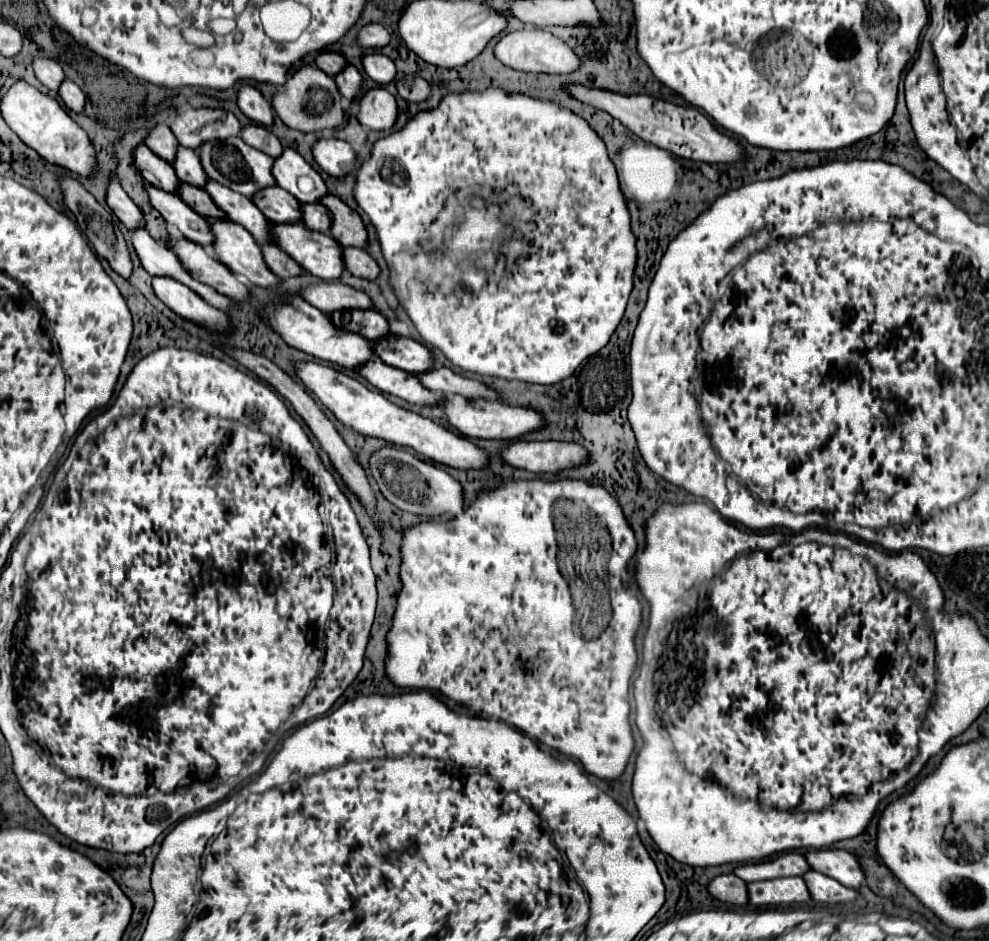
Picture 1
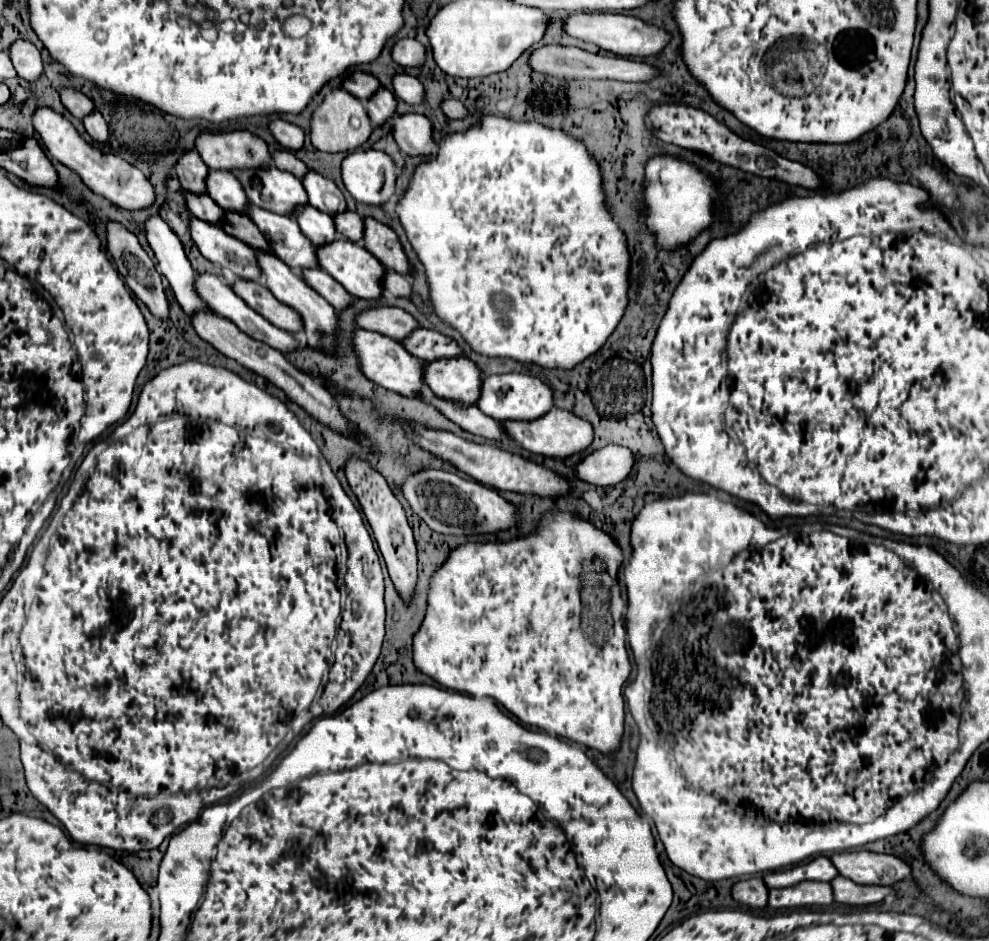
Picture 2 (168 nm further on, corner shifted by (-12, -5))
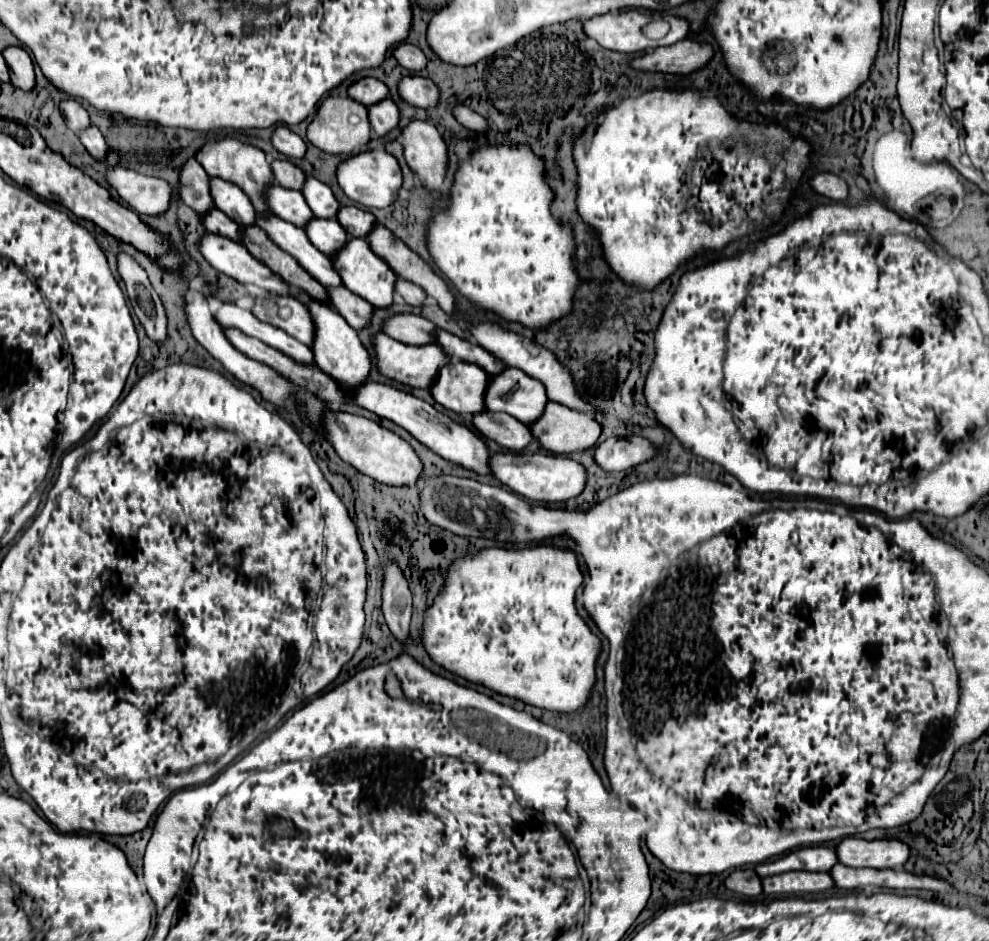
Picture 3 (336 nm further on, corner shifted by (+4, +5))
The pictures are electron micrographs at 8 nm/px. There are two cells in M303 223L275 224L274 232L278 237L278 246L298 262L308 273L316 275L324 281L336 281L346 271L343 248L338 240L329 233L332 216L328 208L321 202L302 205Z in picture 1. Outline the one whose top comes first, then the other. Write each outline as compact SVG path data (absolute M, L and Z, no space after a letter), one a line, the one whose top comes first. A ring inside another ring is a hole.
M321 202L302 205L303 225L313 231L329 233L332 226L332 216L328 208Z
M286 223L274 225L275 236L278 237L278 246L290 255L291 259L298 262L308 273L316 275L324 281L336 281L346 271L344 264L343 248L338 240L330 233L313 231L303 223Z

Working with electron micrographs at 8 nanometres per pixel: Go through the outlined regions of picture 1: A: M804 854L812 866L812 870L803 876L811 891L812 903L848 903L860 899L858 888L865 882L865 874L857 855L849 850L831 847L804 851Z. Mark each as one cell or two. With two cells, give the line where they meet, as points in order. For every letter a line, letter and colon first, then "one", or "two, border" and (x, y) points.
A: two, border (812, 870), (819, 870), (842, 884), (857, 889)

